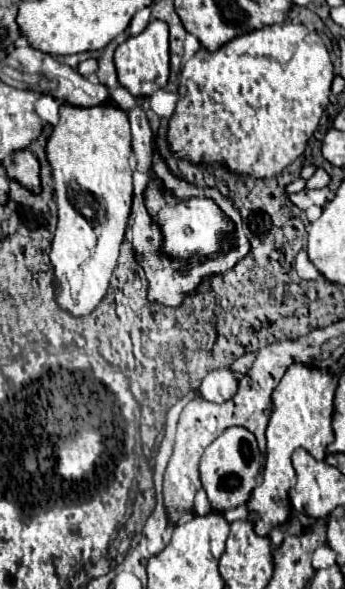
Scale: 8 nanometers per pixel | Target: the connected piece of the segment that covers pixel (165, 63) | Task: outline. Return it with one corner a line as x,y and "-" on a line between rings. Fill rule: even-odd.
155,20
139,36
127,38
121,46
117,46
113,62
117,68
119,84
123,88
127,88
131,96
145,98
145,96
151,96
153,92
165,88
170,74
168,25
161,20

